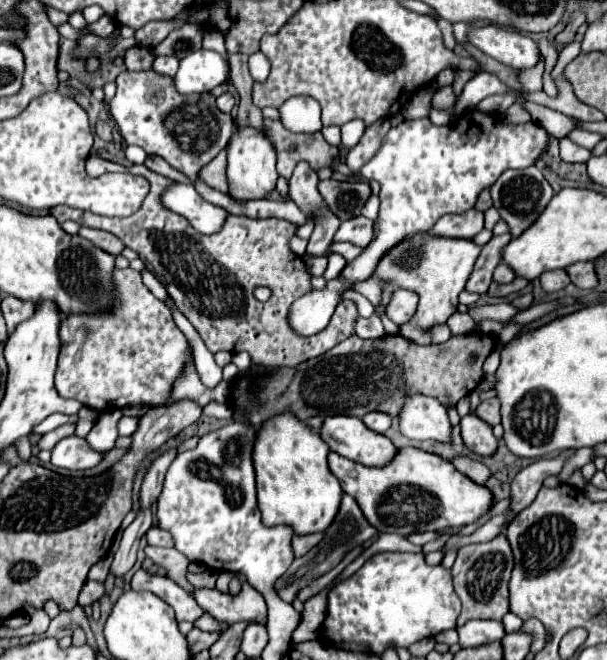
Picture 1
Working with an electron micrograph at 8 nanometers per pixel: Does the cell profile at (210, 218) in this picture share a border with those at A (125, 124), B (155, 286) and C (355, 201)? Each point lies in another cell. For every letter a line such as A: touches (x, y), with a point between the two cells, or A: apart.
A: touches (208, 201)
B: apart
C: apart

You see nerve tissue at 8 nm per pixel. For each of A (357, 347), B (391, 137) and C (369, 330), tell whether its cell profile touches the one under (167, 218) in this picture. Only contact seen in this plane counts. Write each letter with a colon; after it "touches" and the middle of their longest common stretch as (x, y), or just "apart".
A: touches (313, 357)
B: touches (315, 333)
C: touches (354, 324)

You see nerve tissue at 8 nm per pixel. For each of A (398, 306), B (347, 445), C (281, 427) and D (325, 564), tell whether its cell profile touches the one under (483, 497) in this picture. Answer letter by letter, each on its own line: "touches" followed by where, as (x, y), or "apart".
A: apart
B: touches (361, 463)
C: touches (333, 473)
D: touches (362, 511)

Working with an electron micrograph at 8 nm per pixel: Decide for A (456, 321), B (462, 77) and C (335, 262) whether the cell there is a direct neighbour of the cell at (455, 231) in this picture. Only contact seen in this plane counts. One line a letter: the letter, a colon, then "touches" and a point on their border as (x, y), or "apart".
A: apart
B: apart
C: apart

